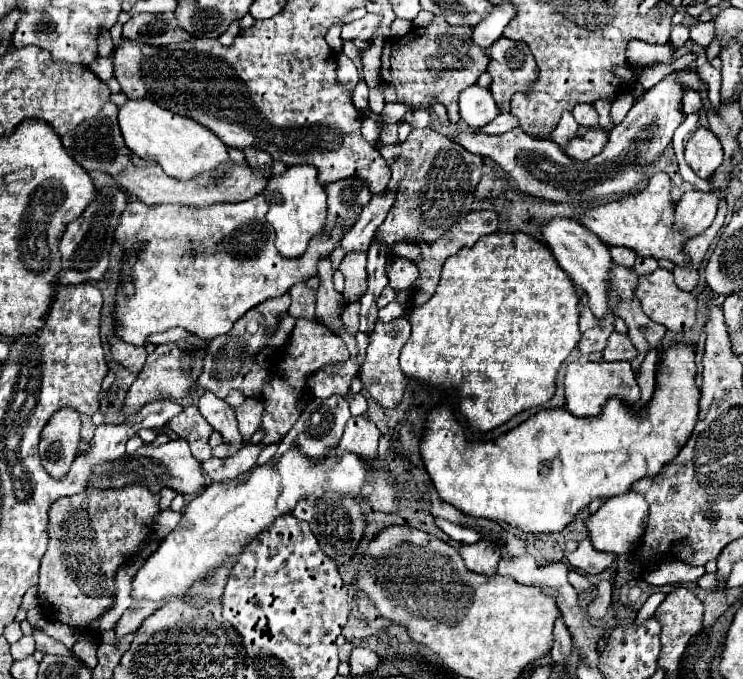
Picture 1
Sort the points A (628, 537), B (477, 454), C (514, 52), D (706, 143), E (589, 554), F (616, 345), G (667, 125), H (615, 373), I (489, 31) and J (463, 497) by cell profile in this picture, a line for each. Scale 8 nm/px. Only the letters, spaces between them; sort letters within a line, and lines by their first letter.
A
B J
C
D
E
F
G
H
I

